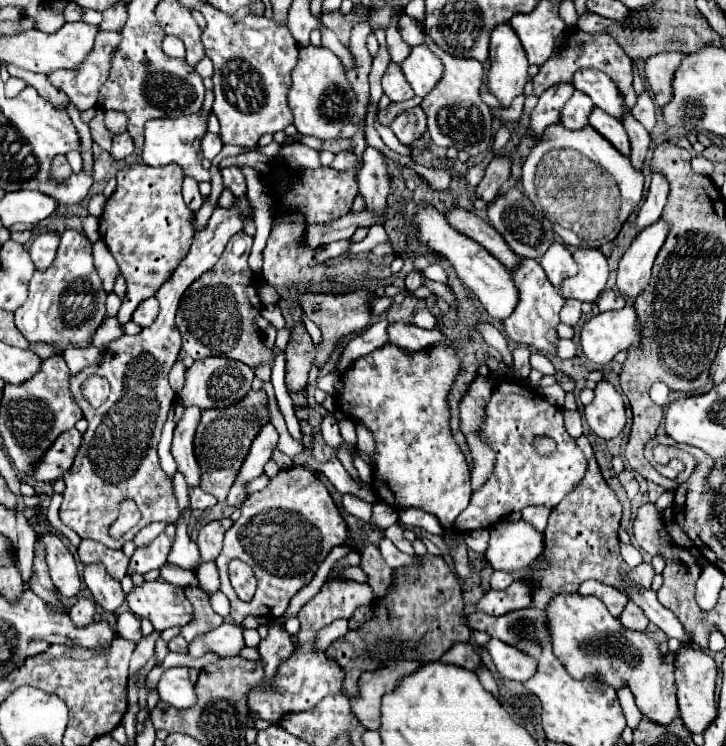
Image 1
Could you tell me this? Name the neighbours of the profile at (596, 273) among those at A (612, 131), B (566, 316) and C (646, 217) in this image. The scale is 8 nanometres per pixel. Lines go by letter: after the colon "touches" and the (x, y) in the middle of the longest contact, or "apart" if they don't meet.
A: apart
B: touches (574, 299)
C: apart

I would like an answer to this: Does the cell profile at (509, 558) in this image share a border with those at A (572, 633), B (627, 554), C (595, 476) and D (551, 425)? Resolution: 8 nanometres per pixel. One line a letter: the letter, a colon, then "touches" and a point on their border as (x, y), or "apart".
A: apart
B: apart
C: touches (543, 542)
D: touches (498, 523)

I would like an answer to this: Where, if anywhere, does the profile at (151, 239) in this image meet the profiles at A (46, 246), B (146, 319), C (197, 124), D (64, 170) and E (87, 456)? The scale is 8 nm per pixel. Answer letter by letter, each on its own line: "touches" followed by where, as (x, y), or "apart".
A: apart
B: touches (139, 303)
C: touches (167, 164)
D: apart
E: touches (177, 265)

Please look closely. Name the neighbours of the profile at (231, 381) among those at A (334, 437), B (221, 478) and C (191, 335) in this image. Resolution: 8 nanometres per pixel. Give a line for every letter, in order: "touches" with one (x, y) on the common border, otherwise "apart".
A: apart
B: touches (227, 406)
C: touches (227, 358)

